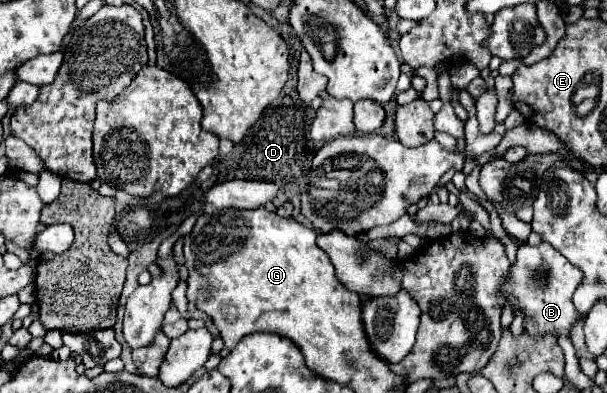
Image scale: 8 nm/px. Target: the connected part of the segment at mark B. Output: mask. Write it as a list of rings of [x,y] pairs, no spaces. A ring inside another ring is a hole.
[[[525,243],[517,249],[515,263],[503,277],[497,299],[501,305],[509,305],[511,309],[515,309],[517,305],[521,309],[525,331],[531,337],[543,337],[547,333],[569,337],[571,327],[587,317],[585,313],[577,313],[577,307],[573,305],[571,299],[579,283],[581,283],[579,269],[565,261],[565,257],[557,253],[553,245],[539,243],[537,247],[531,247]]]

